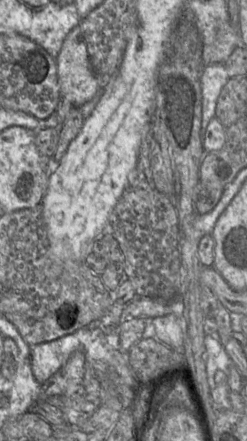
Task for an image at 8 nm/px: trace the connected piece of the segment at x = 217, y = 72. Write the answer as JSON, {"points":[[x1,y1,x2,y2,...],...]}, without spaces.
{"points":[[211,64,204,67,202,71,200,78,202,92,201,136,204,135,210,120,215,117,218,97,229,79,224,64]]}

